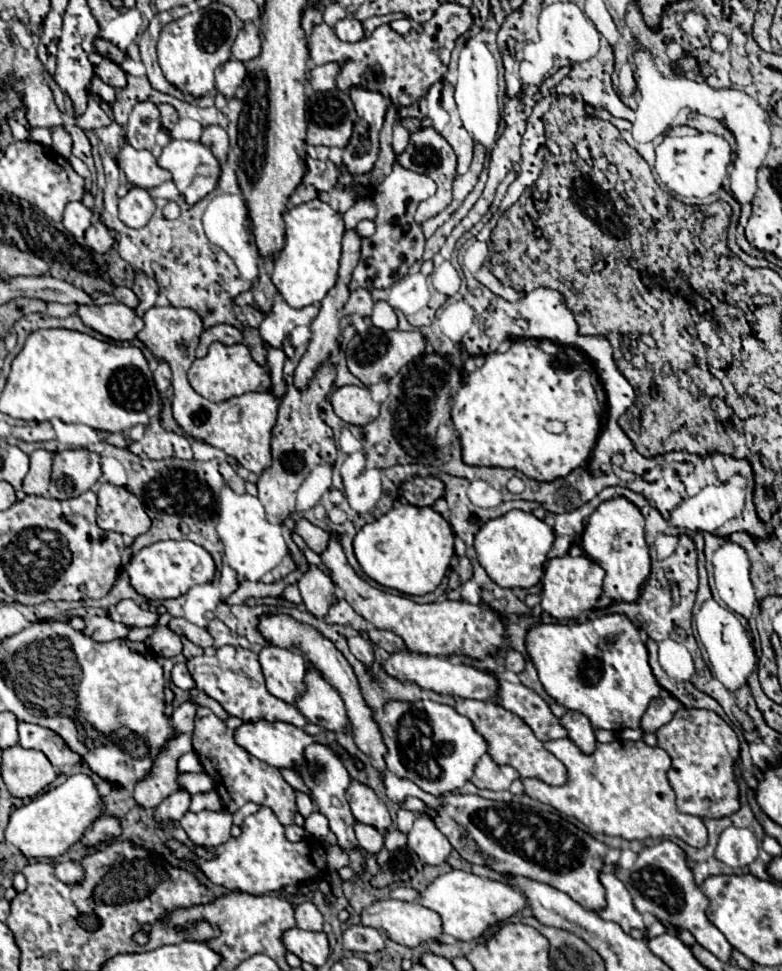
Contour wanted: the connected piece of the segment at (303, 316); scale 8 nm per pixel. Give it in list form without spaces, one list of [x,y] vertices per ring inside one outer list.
[[[281,298],[275,300],[271,314],[267,314],[259,326],[263,344],[267,344],[271,348],[283,348],[283,342],[291,334],[291,330],[299,324],[311,324],[315,316],[317,316],[315,306],[305,306],[305,308],[297,310],[297,308],[291,308]]]

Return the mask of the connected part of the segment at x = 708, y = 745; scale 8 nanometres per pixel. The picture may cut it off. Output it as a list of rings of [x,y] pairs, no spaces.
[[[679,708],[671,722],[657,730],[657,746],[663,748],[672,760],[673,766],[667,777],[683,814],[723,818],[739,810],[739,782],[735,776],[735,766],[741,758],[739,740],[723,718],[711,710]]]

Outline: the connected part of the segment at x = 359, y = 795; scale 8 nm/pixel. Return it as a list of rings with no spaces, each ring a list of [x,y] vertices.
[[[351,782],[351,786],[347,788],[347,800],[353,816],[359,822],[369,824],[381,832],[385,832],[391,826],[391,816],[387,806],[369,786],[361,782]]]

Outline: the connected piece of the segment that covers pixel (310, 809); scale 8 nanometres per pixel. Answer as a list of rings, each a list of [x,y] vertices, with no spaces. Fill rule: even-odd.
[[[297,792],[297,810],[299,810],[299,814],[303,818],[307,818],[307,816],[311,816],[317,810],[317,806],[311,802],[311,798],[307,794]]]

